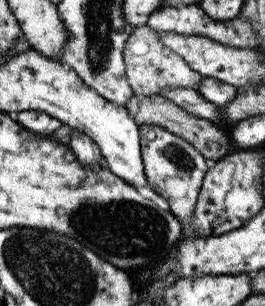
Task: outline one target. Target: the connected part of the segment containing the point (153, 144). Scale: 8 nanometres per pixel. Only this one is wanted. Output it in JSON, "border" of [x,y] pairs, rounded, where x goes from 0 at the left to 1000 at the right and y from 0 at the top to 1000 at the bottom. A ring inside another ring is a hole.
{"border":[[[536,405],[525,408],[525,425],[536,533],[543,533],[562,605],[596,631],[596,641],[634,654],[642,663],[634,693],[679,719],[702,752],[694,775],[702,784],[770,775],[762,765],[743,765],[736,745],[721,745],[721,719],[755,647],[755,627],[762,627],[766,588],[777,582],[777,562],[785,562],[796,533],[781,529],[758,497],[732,487],[732,477],[709,461],[626,428],[592,405]]]}

